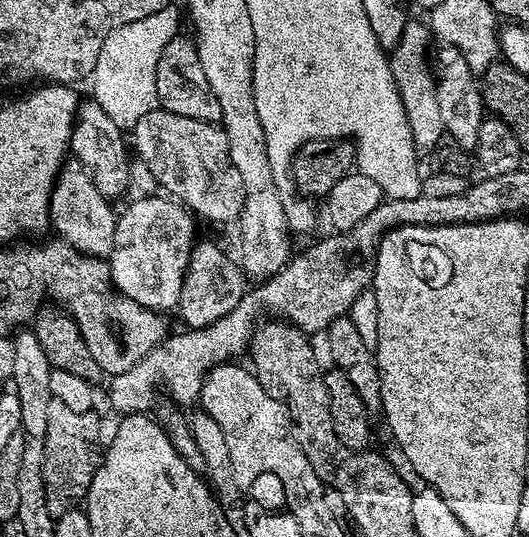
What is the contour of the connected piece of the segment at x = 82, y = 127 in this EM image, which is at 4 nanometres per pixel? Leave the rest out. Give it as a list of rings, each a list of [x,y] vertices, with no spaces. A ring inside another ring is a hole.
[[[87,99],[79,104],[74,131],[70,136],[70,153],[85,166],[100,194],[109,199],[120,196],[130,185],[132,153],[127,138],[125,141],[122,137],[125,137],[123,129],[116,127],[116,123],[108,119],[104,107],[100,107],[98,101]]]

